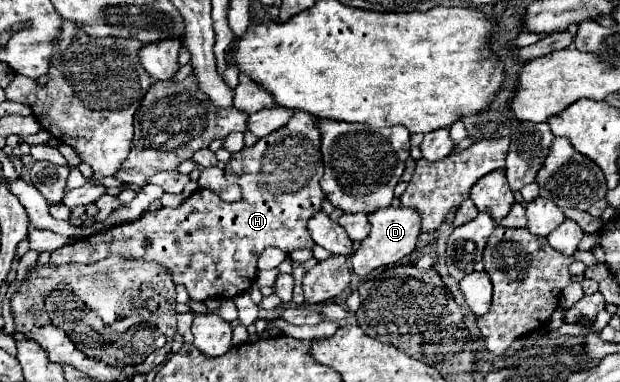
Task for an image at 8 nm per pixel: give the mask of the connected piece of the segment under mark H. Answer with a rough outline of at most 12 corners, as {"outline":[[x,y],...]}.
{"outline":[[287,125],[233,153],[227,203],[93,233],[51,265],[155,261],[193,301],[251,289],[267,247],[313,249],[321,131]]}

